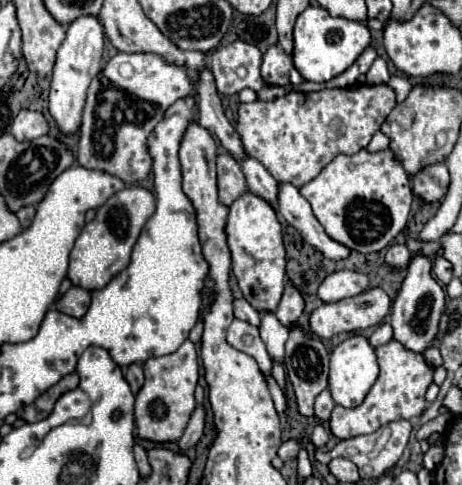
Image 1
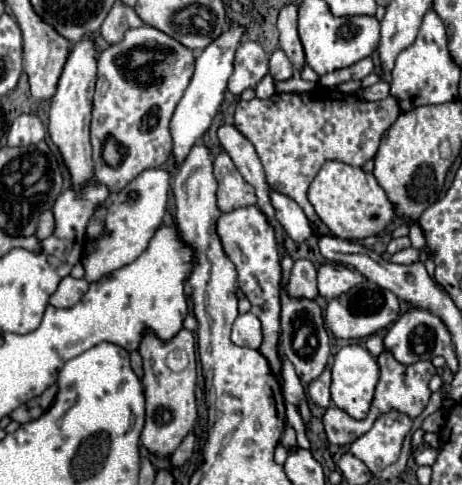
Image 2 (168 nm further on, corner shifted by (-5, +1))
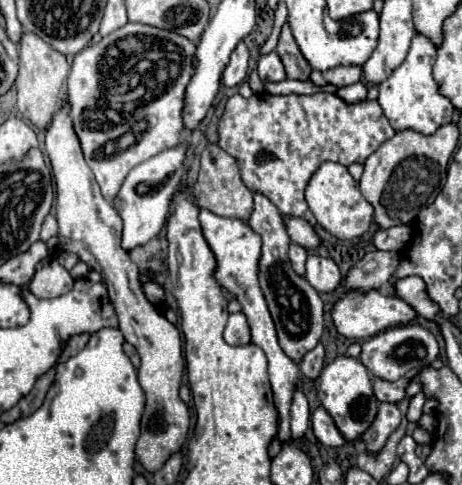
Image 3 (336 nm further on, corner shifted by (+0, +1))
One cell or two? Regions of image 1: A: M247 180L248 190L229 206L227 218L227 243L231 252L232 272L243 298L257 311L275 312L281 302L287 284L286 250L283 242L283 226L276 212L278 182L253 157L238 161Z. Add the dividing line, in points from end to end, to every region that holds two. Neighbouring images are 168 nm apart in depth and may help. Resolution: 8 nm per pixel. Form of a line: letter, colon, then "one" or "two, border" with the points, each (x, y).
A: two, border (247, 190), (258, 194), (274, 207)

